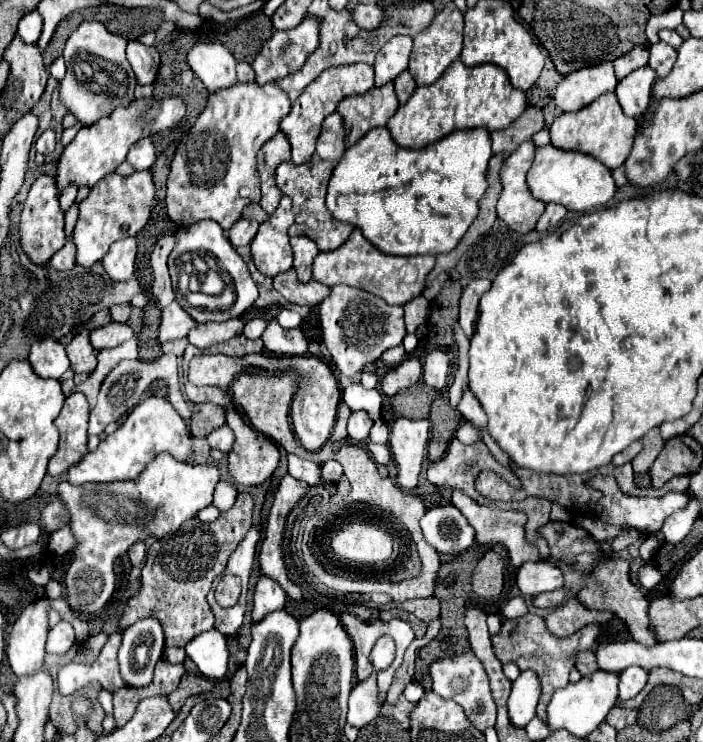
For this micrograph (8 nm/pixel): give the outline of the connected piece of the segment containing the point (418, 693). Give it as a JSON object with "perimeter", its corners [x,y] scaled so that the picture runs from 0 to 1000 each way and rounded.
{"perimeter":[[[583,920],[578,929],[575,929],[575,939],[583,945],[583,947],[595,947],[597,945],[597,939],[603,937],[603,929],[600,929],[600,923],[595,923],[595,920]]]}

